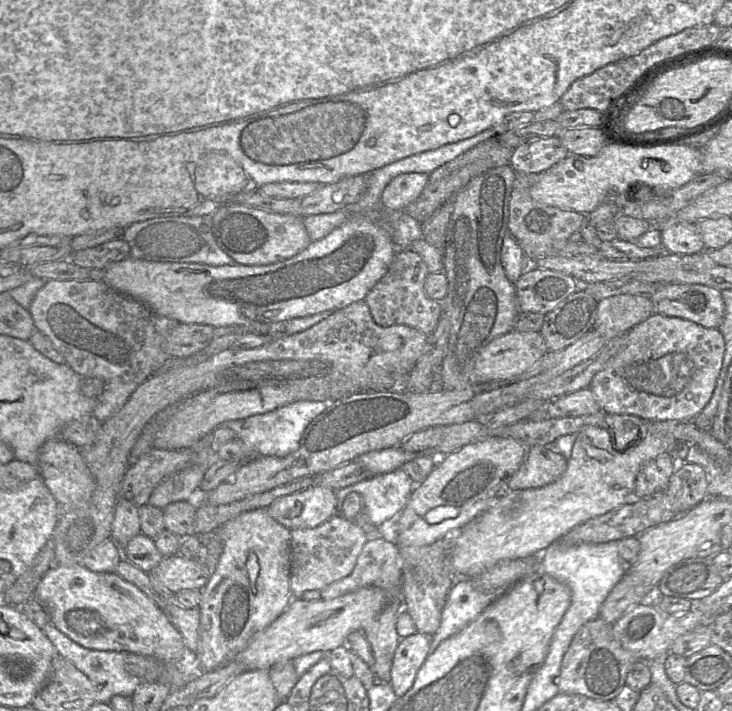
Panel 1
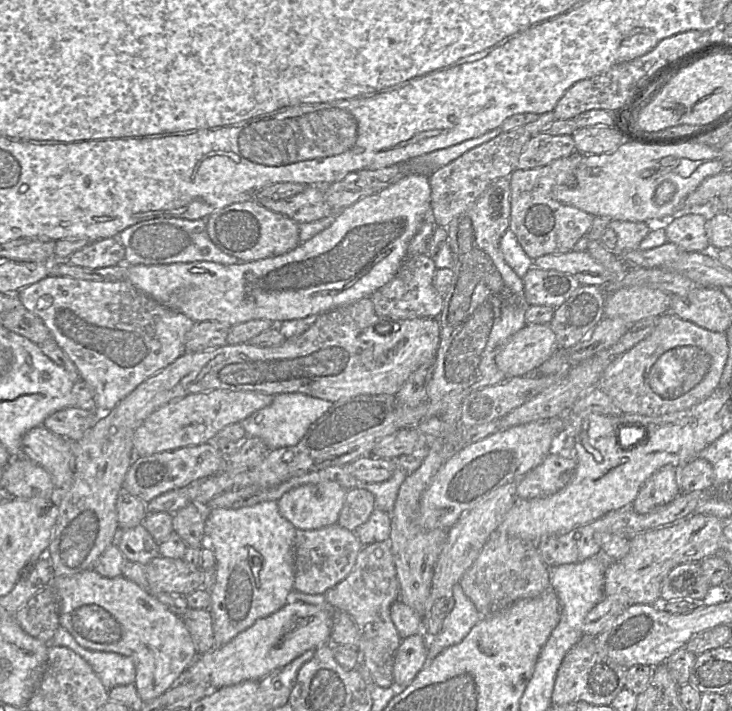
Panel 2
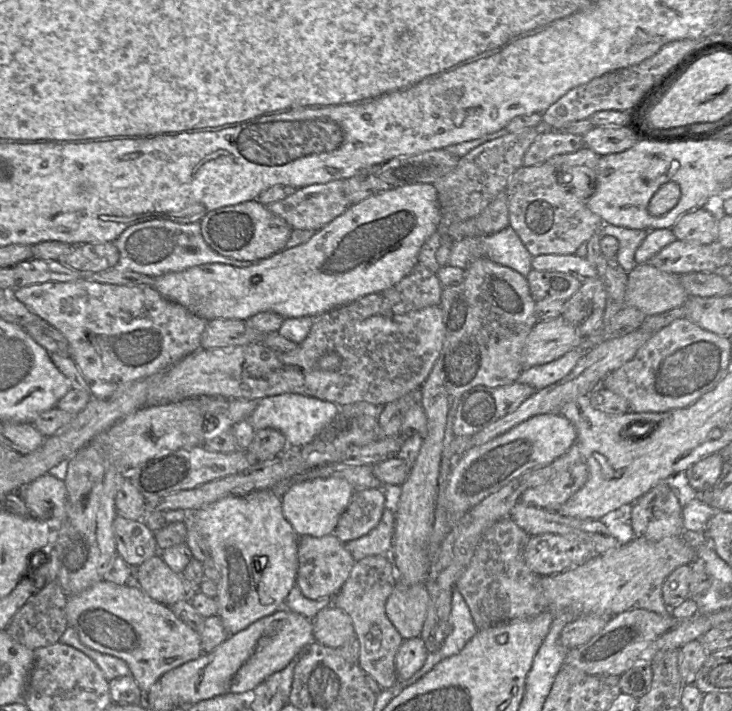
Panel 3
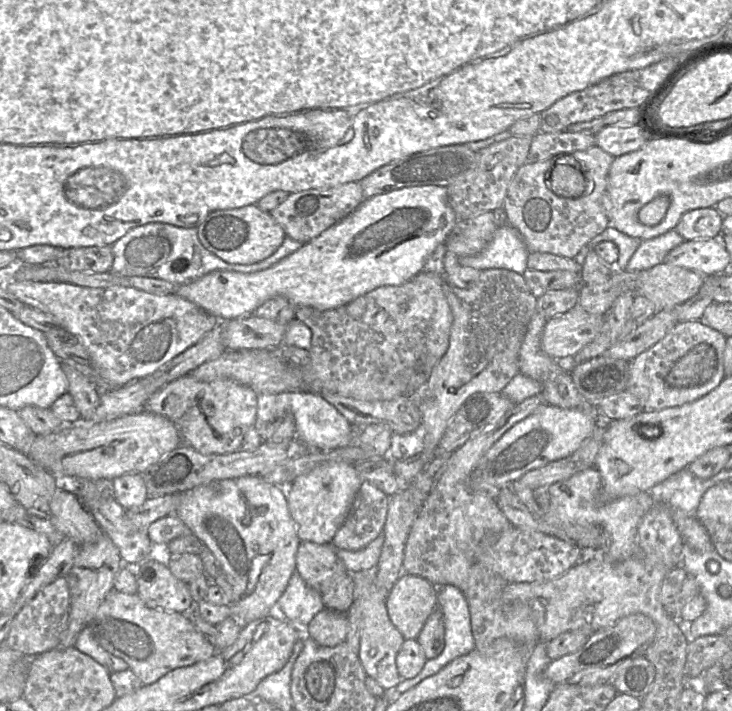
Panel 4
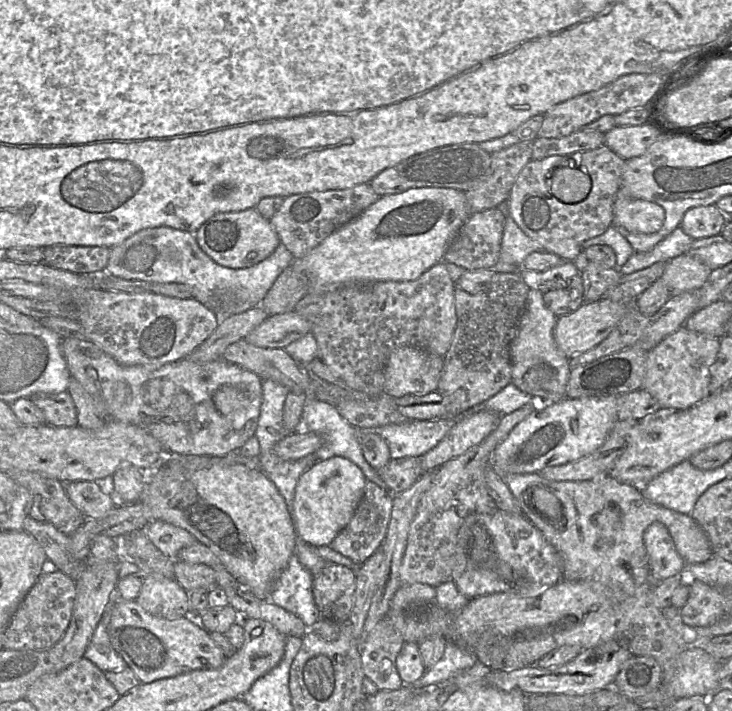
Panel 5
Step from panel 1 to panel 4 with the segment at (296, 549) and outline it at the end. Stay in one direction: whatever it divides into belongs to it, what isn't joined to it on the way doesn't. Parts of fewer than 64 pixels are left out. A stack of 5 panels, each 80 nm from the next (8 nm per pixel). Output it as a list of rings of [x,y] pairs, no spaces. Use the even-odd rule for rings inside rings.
[[[301,541],[296,553],[296,571],[302,579],[320,593],[321,585],[328,578],[340,574],[346,568],[330,544]]]

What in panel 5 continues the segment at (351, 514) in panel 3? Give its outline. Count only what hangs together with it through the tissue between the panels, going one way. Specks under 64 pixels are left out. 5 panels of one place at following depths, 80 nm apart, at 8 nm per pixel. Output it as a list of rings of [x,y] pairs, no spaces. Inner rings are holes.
[[[367,480],[363,497],[349,523],[335,536],[329,546],[361,566],[381,547],[391,515],[392,499],[393,494],[387,489]]]

